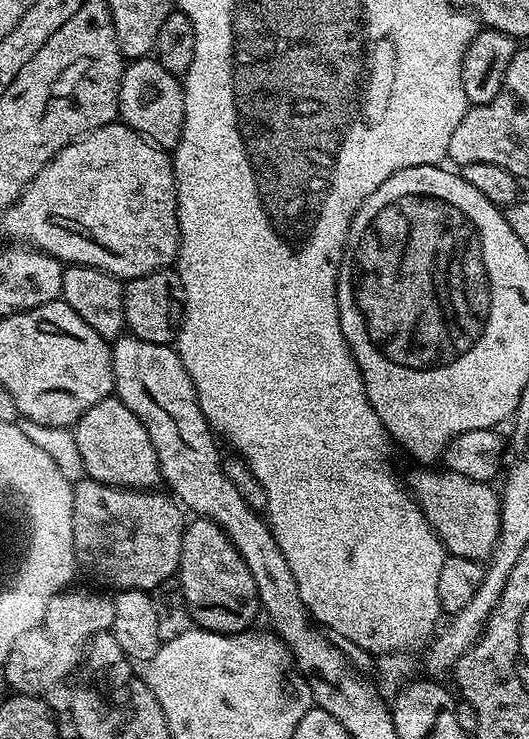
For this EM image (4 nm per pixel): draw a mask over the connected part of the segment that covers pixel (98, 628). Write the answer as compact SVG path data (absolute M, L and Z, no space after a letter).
M76 584L48 600L42 624L34 630L26 630L3 661L4 676L13 691L21 695L43 695L79 667L91 639L100 632L111 631L113 626L114 598L101 593Z

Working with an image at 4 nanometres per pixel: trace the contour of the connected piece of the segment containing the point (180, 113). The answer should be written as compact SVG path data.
M155 58L133 60L127 65L120 83L119 119L139 132L157 148L174 150L184 125L184 85Z

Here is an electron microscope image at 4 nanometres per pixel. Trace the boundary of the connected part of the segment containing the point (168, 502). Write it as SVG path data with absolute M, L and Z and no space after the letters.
M87 478L75 481L72 490L76 562L83 571L85 568L98 583L105 584L105 589L122 592L142 590L151 593L153 588L157 588L162 582L171 580L177 575L182 554L182 534L186 527L186 516L181 505L171 495L165 494L163 491L160 493L160 490L115 488Z

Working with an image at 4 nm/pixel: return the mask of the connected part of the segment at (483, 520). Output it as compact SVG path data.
M416 466L413 469L408 480L406 476L407 491L444 544L445 553L487 561L500 537L501 493L497 489L495 492L491 483L471 480L451 470L435 472L437 469L432 466Z

